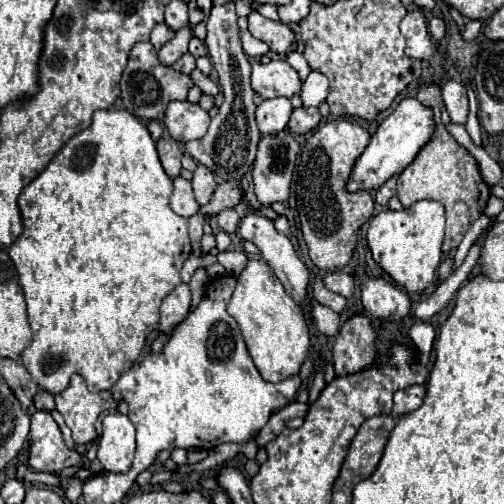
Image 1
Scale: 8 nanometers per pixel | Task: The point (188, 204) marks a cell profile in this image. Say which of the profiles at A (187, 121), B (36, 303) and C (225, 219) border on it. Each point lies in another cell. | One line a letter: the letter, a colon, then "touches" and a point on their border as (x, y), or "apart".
A: apart
B: touches (170, 204)
C: apart

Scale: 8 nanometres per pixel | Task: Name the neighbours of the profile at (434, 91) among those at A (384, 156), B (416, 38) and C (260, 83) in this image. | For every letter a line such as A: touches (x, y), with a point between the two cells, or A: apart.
A: touches (429, 139)
B: apart
C: apart

